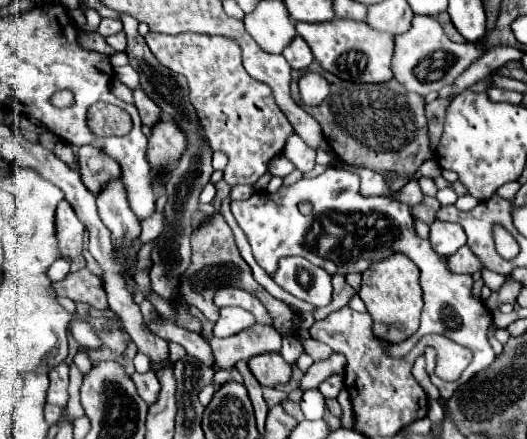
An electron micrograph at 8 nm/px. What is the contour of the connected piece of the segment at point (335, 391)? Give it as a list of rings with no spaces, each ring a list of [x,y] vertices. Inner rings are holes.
[[[331,375],[329,379],[325,379],[325,381],[319,385],[319,391],[323,393],[325,399],[335,399],[343,387],[345,387],[345,385],[343,385],[343,375]]]

